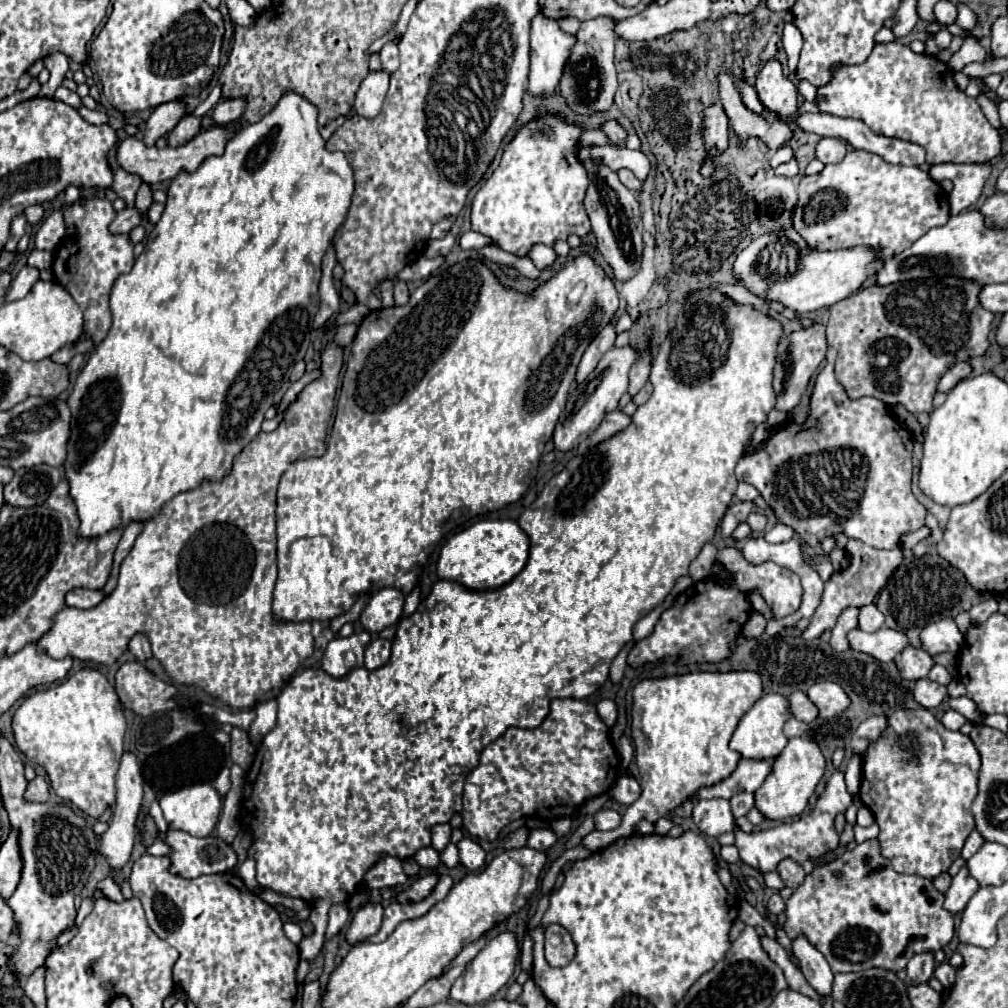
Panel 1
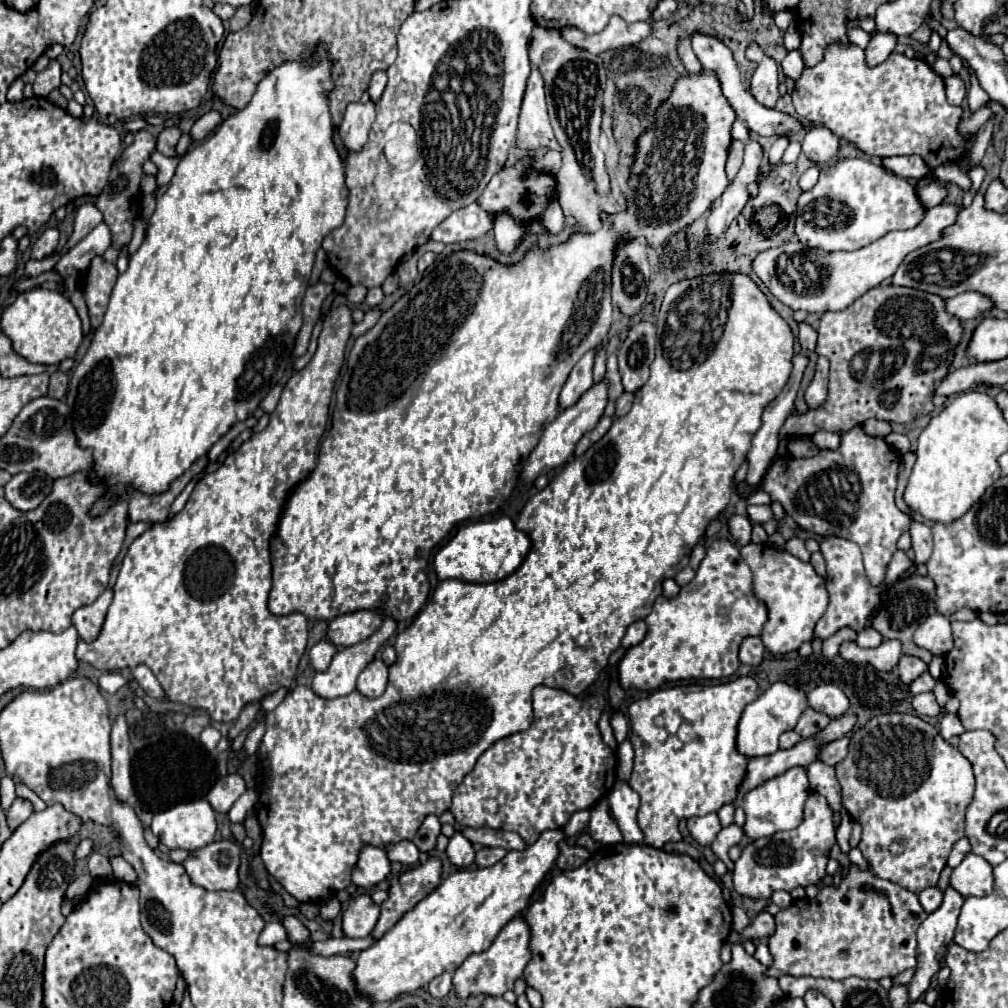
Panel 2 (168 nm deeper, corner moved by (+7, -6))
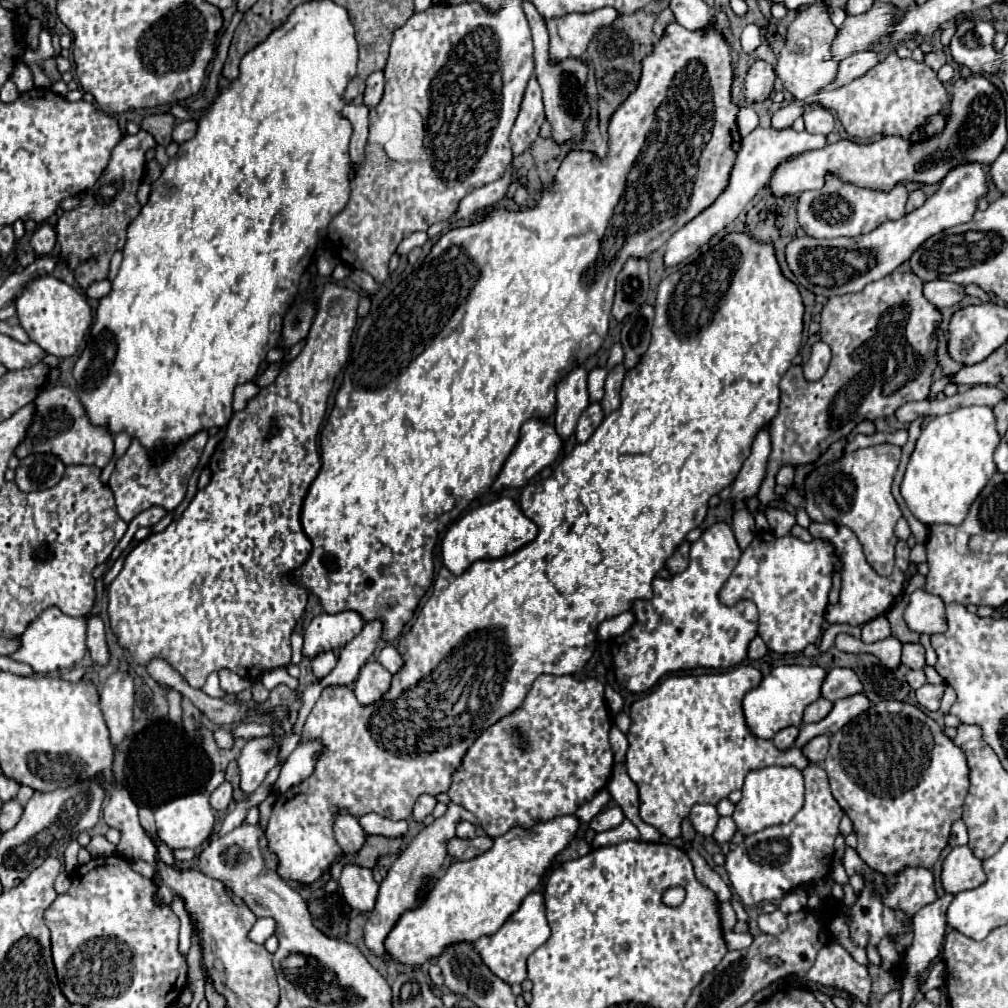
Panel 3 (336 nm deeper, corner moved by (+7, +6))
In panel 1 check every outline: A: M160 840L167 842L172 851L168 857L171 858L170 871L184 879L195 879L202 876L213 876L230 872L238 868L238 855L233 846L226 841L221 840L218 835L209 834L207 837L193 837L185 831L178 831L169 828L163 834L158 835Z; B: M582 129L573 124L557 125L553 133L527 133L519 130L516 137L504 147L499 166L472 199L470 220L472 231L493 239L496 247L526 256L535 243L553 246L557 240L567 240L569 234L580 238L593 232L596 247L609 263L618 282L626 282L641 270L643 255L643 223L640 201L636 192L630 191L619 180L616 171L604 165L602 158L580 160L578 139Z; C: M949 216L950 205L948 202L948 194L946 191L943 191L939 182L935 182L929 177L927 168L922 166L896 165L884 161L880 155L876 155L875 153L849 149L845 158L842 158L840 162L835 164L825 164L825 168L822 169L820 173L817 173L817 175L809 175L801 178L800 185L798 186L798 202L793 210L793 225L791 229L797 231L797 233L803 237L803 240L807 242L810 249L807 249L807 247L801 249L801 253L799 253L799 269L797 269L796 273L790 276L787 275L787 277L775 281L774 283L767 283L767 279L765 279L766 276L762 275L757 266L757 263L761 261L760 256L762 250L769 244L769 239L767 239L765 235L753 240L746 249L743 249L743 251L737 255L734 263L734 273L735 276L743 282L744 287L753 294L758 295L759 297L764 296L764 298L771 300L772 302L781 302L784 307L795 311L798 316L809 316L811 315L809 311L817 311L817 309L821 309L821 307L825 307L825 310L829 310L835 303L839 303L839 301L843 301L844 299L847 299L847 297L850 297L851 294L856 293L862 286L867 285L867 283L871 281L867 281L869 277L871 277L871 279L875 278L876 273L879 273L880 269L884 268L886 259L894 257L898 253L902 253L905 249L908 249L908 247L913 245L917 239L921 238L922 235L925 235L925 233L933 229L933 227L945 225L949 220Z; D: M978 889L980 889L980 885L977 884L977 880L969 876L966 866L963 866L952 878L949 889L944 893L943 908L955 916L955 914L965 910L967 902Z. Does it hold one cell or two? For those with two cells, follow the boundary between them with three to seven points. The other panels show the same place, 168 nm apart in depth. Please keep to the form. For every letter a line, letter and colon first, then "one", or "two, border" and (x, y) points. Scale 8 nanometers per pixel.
A: one
B: two, border (580, 160), (588, 181), (582, 198), (582, 205), (588, 217), (591, 230)
C: two, border (810, 249), (829, 250), (866, 244), (878, 247), (885, 260)
D: one

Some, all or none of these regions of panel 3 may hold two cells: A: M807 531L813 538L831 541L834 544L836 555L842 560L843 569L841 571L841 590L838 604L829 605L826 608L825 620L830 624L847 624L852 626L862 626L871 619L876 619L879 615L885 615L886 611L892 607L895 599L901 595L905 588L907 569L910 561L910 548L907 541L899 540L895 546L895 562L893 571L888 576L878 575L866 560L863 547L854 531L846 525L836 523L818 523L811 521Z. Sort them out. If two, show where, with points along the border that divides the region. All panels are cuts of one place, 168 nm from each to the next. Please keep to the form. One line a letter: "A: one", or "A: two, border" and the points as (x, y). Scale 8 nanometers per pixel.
A: one

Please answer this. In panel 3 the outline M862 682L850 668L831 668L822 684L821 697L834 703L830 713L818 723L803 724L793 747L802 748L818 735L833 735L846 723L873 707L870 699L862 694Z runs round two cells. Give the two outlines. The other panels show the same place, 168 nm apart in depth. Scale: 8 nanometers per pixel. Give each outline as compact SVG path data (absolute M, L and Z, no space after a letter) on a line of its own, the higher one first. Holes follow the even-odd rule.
M831 668L822 684L821 697L828 701L838 701L863 691L858 674L850 668Z
M862 692L857 695L838 699L834 702L834 707L830 713L818 721L818 723L803 724L800 728L798 738L795 739L793 747L802 748L806 743L818 735L833 735L845 727L846 723L861 715L867 709L873 707L870 699Z

